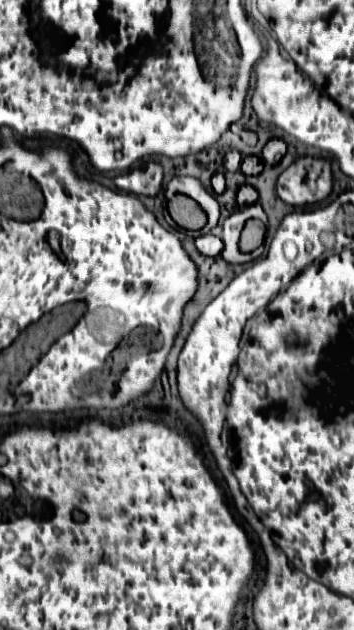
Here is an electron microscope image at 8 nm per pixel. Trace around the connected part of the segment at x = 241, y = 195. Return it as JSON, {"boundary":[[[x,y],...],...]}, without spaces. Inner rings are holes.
{"boundary":[[[243,184],[241,188],[239,188],[239,192],[237,192],[237,202],[239,202],[239,206],[241,208],[245,208],[245,206],[249,206],[249,204],[255,204],[257,202],[257,190],[253,188],[253,186],[249,186],[249,184]]]}

